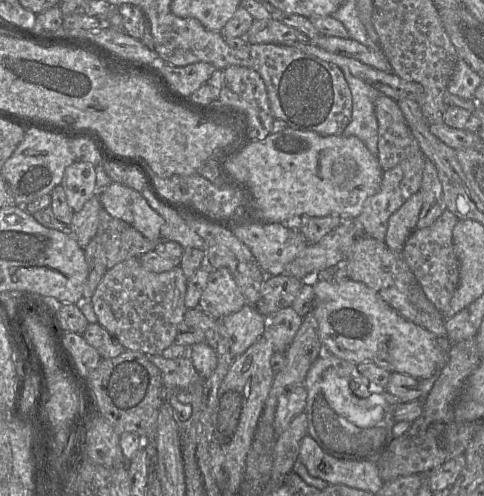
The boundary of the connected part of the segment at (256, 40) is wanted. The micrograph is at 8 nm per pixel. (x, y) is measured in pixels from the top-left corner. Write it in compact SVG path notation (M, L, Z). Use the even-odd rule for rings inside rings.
M273 18L255 20L245 36L249 44L282 44L294 46L294 42L311 43L300 31Z

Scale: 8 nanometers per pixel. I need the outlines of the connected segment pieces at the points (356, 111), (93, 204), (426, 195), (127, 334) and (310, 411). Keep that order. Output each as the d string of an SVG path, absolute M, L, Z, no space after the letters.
M341 67L352 94L352 119L344 129L345 137L359 138L367 149L378 157L378 122L374 101L382 93Z
M99 191L91 197L78 212L74 212L68 231L76 239L79 246L86 248L93 237L96 236L99 226L99 212L102 208Z
M428 159L425 160L420 192L422 194L422 208L416 229L432 225L446 210L442 185L436 167Z
M133 257L108 269L95 289L91 304L98 322L115 335L126 349L162 353L175 340L187 311L185 294L188 279L180 266L162 273L144 269Z
M322 353L311 365L304 382L308 435L338 459L377 463L394 439L394 410L403 401L387 391L371 393L364 398L355 395L350 381L368 389L370 385L370 380L359 372L357 365L330 353Z

